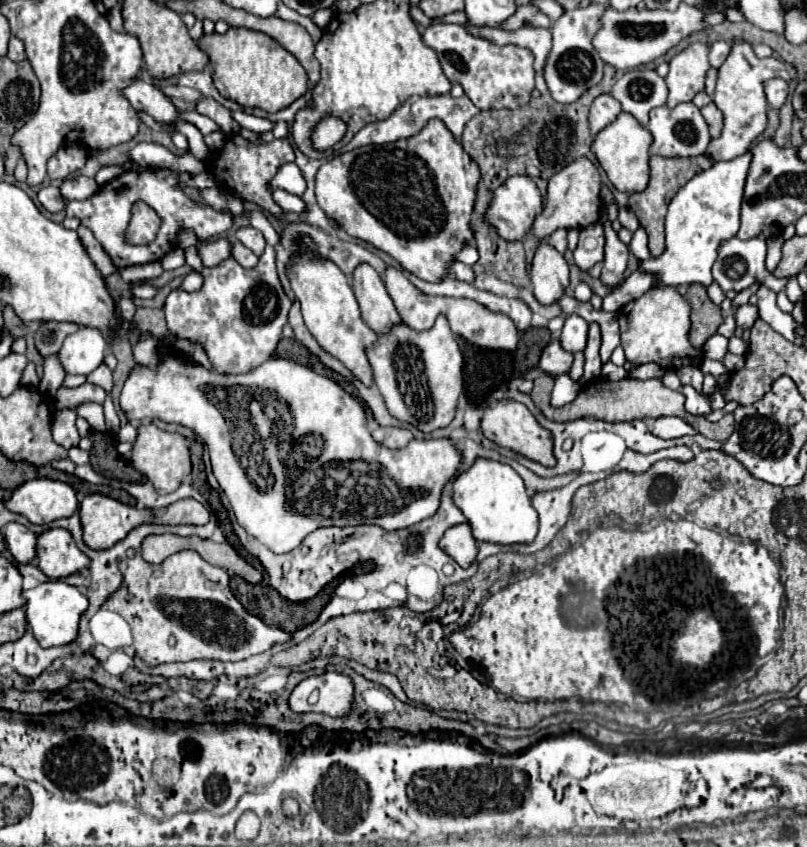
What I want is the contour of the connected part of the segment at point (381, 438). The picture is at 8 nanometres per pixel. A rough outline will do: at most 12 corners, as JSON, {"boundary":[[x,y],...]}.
{"boundary":[[373,428],[373,438],[387,448],[401,448],[413,440],[405,428]]}

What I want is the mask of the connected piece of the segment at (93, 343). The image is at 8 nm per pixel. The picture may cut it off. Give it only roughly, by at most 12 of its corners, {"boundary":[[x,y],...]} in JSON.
{"boundary":[[97,328],[65,338],[59,360],[67,374],[91,374],[105,356]]}

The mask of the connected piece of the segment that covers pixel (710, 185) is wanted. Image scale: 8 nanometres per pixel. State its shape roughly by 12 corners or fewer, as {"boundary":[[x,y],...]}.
{"boundary":[[751,152],[671,200],[665,250],[639,262],[655,286],[709,286],[739,230]]}

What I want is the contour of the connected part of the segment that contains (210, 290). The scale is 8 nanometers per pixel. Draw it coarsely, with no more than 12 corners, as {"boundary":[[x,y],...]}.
{"boundary":[[267,246],[235,258],[186,263],[197,292],[173,290],[169,332],[203,344],[215,372],[271,360],[291,300]]}

